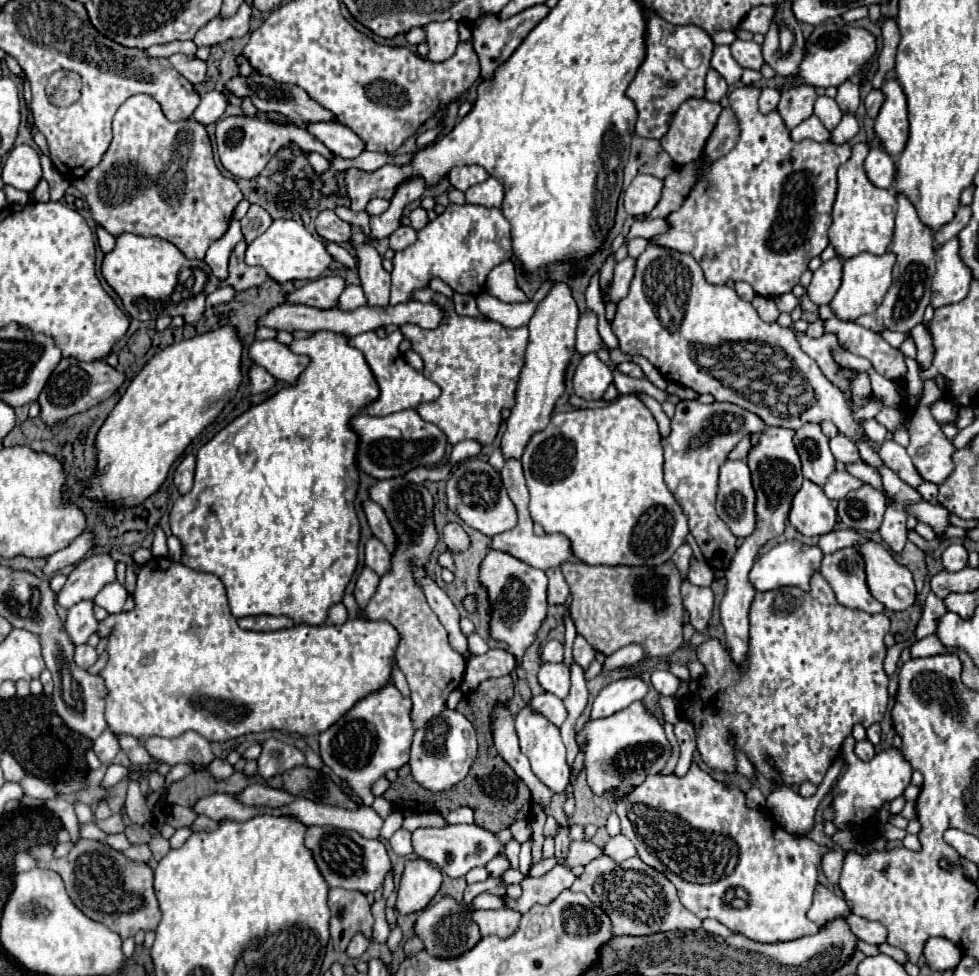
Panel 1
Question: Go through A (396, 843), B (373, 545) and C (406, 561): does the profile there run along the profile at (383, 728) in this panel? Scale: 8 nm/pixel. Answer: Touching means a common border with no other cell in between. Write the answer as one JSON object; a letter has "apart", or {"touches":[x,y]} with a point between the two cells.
{"A":"apart","B":"apart","C":{"touches":[411,712]}}

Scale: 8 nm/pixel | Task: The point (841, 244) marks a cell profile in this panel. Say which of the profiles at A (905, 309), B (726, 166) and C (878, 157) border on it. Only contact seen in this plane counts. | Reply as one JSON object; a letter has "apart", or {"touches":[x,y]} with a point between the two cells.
{"A":{"touches":[894,222]},"B":{"touches":[836,193]},"C":{"touches":[868,177]}}

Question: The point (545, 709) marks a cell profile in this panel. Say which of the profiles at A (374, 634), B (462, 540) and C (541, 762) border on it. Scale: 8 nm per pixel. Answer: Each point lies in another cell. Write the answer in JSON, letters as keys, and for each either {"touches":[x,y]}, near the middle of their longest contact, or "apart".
{"A":"apart","B":"apart","C":{"touches":[543,716]}}

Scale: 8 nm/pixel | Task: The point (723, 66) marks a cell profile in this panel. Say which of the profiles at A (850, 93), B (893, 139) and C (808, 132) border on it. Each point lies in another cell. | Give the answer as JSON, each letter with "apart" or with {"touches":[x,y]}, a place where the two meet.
{"A":"apart","B":"apart","C":"apart"}

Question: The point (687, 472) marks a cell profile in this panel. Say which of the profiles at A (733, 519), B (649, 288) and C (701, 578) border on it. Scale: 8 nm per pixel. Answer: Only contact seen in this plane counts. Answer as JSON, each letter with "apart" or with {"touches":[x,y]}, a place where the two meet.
{"A":{"touches":[715,502]},"B":{"touches":[745,409]},"C":{"touches":[704,559]}}

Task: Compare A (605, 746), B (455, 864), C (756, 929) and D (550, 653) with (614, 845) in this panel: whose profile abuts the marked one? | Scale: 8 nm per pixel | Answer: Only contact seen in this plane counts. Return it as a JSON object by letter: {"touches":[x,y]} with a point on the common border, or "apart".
{"A":"apart","B":"apart","C":{"touches":[631,841]},"D":"apart"}

